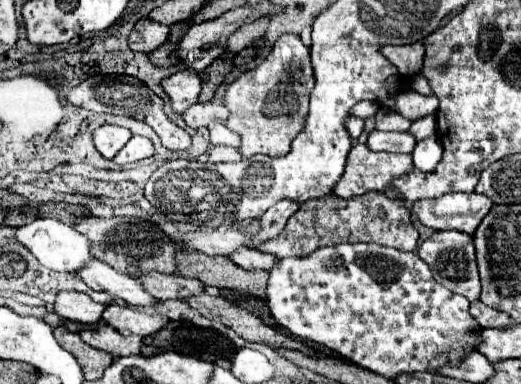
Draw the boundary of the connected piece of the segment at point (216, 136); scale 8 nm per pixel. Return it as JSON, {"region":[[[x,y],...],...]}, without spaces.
{"region":[[[216,122],[210,126],[210,142],[212,144],[224,144],[224,146],[240,146],[240,136],[236,132],[232,132],[226,124]]]}

